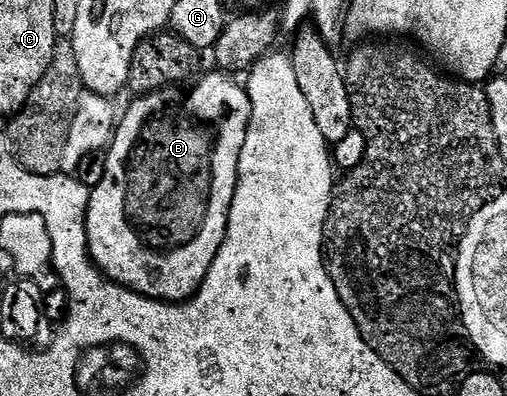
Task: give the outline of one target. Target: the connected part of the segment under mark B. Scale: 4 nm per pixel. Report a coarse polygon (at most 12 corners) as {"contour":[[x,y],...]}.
{"contour":[[224,72],[122,110],[87,204],[113,283],[178,303],[227,234],[251,118]]}

